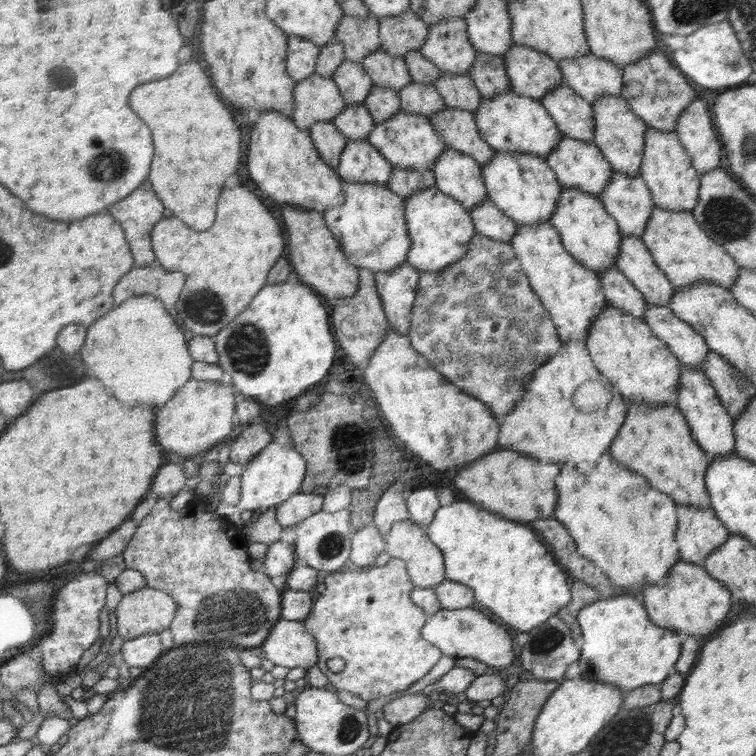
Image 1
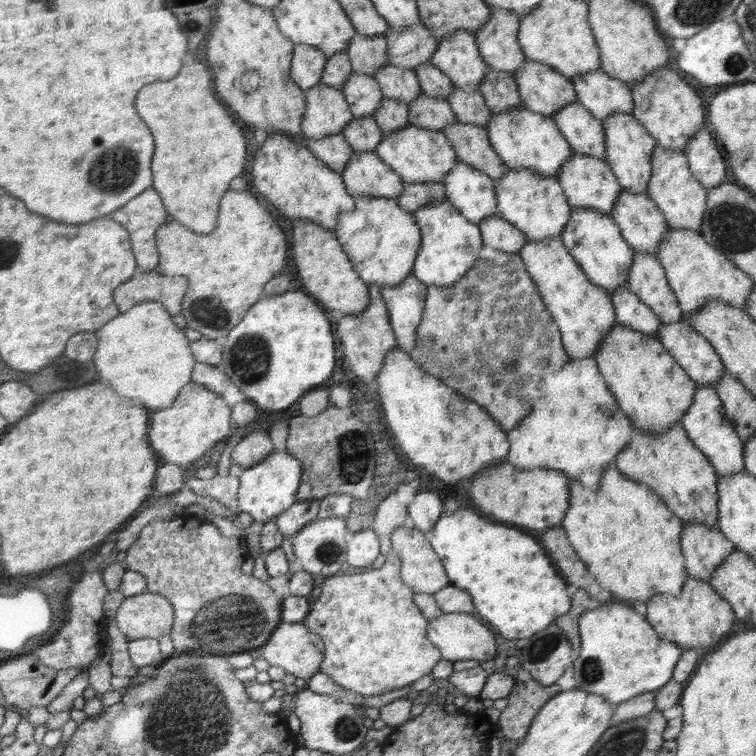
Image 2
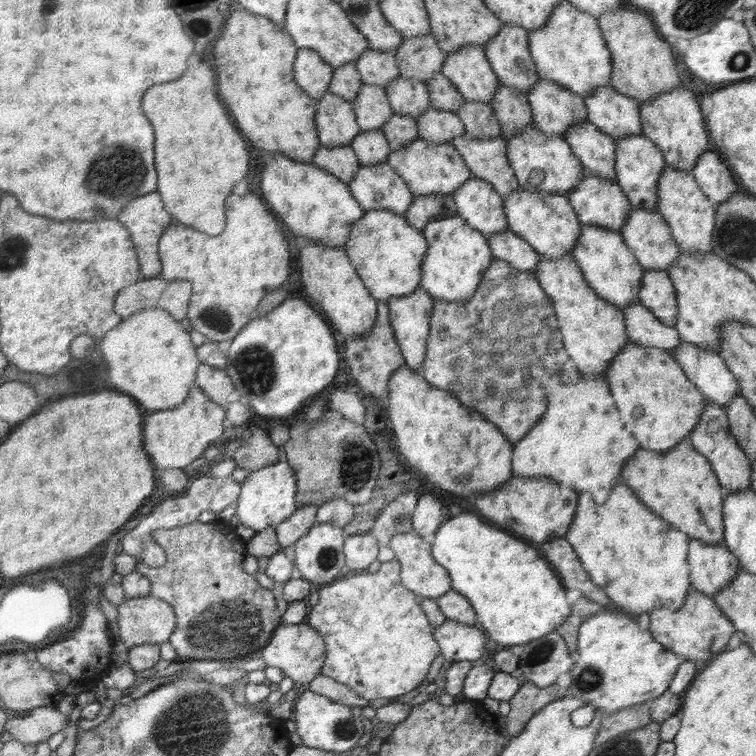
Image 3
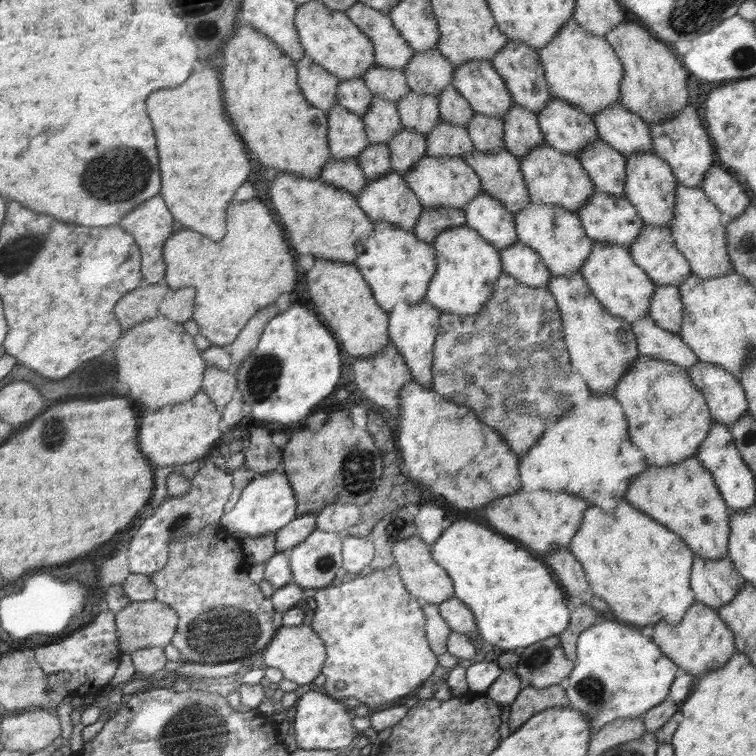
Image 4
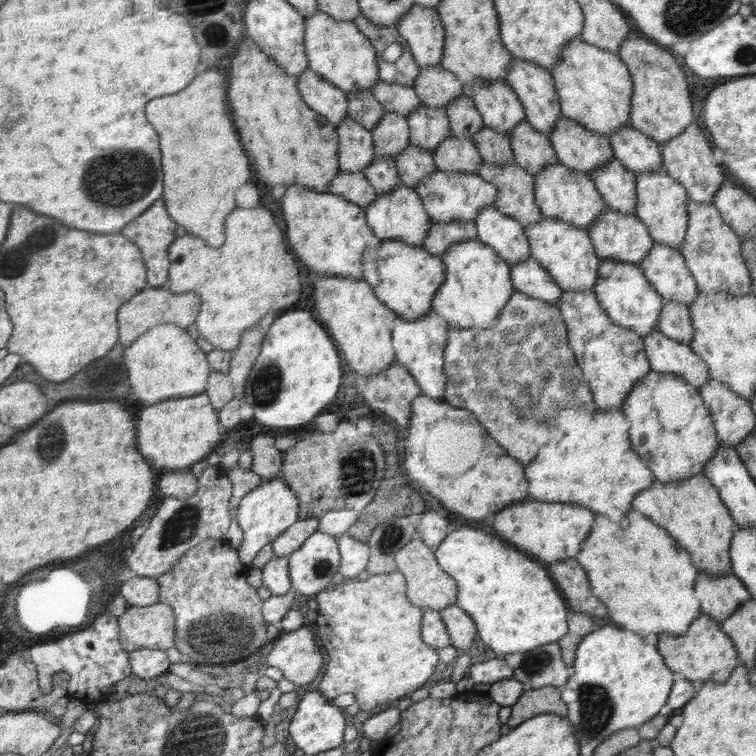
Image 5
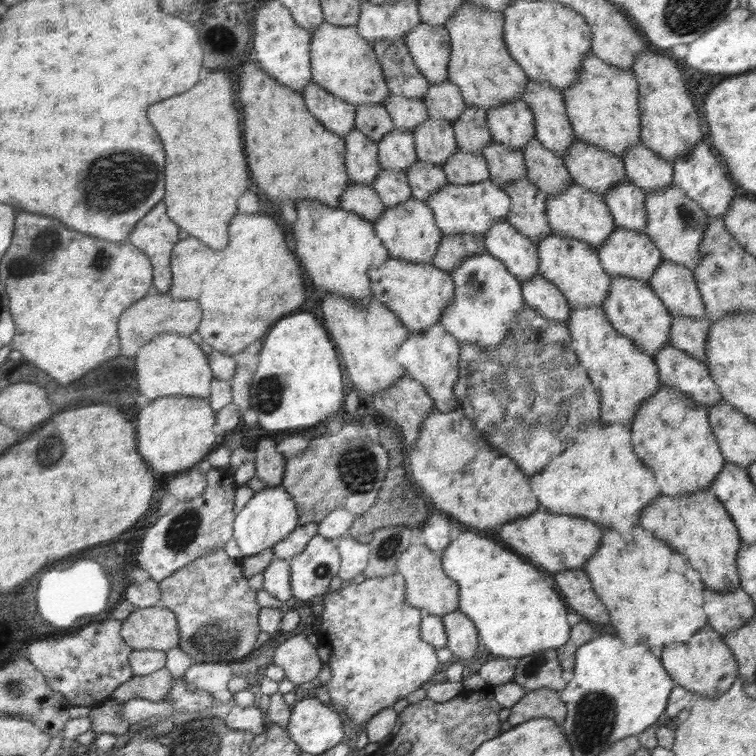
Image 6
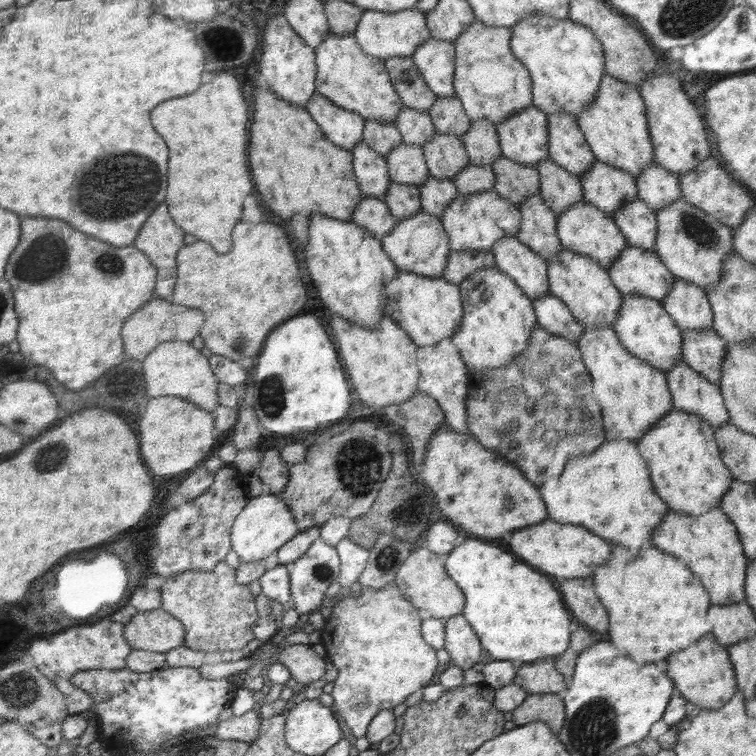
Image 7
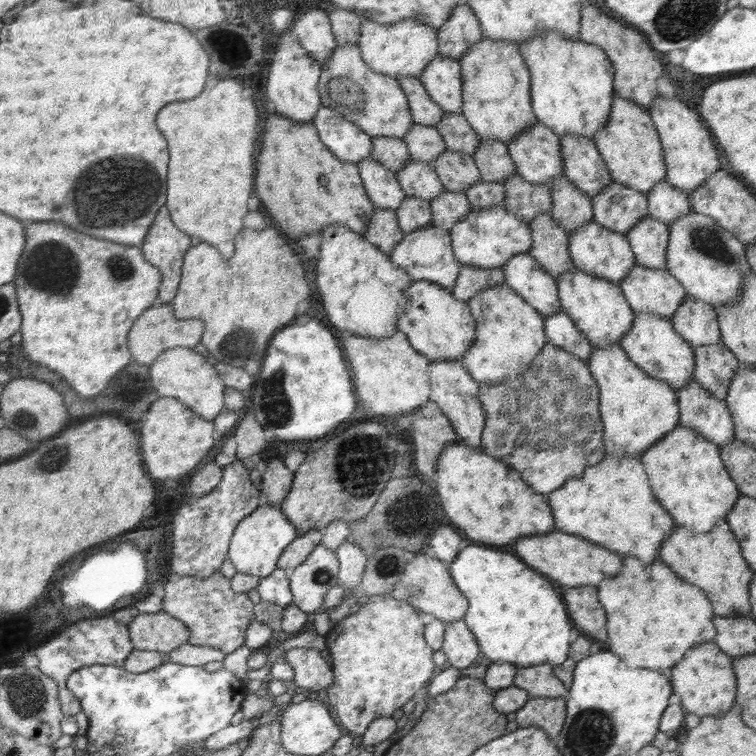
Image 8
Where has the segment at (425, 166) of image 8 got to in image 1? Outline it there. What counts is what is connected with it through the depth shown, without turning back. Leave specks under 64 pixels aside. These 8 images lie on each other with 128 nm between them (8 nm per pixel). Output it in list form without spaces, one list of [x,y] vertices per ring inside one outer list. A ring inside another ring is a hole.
[[[347,59],[336,68],[336,74],[331,79],[338,85],[348,105],[354,103],[362,105],[363,100],[374,86],[374,81],[363,66]]]

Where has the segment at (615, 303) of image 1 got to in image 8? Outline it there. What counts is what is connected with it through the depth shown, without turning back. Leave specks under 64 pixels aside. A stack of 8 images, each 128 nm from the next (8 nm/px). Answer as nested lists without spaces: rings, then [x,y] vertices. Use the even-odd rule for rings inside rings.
[[[696,380],[675,391],[680,424],[693,428],[722,448],[735,438],[735,424],[725,401],[711,396]]]

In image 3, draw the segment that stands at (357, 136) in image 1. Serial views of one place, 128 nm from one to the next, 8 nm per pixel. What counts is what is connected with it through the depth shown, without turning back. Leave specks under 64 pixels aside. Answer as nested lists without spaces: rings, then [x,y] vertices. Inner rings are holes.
[[[382,130],[360,132],[350,147],[359,157],[359,164],[363,166],[384,163],[391,153],[391,146],[388,145],[387,137]]]

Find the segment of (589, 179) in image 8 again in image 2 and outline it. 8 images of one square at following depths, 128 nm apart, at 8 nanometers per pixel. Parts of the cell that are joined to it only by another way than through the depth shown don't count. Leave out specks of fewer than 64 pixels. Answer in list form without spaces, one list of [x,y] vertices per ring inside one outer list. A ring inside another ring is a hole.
[[[506,8],[492,10],[491,22],[475,34],[479,52],[492,70],[508,72],[515,77],[527,63],[519,44],[522,18]]]

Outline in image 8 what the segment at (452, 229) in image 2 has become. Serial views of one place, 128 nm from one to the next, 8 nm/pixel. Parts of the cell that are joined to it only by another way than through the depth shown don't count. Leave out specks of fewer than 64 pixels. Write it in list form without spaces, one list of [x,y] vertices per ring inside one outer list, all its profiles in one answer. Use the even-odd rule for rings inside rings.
[[[505,282],[480,290],[467,300],[467,305],[477,321],[477,336],[476,344],[460,361],[480,385],[500,385],[516,380],[548,344],[544,316]]]

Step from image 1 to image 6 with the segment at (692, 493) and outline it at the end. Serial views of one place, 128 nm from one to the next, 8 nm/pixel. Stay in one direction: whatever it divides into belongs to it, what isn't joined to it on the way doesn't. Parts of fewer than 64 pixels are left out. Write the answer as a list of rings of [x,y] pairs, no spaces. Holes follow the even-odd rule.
[[[709,490],[684,498],[661,494],[648,512],[644,510],[644,528],[672,544],[672,549],[686,557],[699,571],[706,588],[727,593],[742,586],[737,567],[737,558],[744,547],[742,537],[726,506]]]

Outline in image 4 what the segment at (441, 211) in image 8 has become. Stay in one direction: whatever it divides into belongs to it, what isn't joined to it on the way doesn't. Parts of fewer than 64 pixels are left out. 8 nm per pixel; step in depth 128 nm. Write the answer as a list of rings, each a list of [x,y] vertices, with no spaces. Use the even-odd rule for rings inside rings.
[[[404,126],[395,135],[387,144],[391,152],[391,168],[403,176],[418,159],[426,155],[427,145],[423,134]]]

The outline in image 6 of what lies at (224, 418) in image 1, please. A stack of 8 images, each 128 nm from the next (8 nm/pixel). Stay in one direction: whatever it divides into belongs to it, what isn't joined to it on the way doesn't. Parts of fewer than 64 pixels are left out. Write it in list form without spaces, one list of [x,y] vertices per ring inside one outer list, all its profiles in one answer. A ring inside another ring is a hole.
[[[172,395],[160,397],[140,410],[140,452],[158,472],[178,472],[204,460],[216,444],[214,411],[208,399]]]

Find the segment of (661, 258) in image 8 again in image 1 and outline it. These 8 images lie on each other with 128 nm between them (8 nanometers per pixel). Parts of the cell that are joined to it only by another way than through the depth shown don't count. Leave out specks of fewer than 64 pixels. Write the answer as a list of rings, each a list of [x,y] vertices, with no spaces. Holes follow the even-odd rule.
[[[566,82],[558,90],[544,96],[541,104],[551,113],[563,136],[571,137],[572,140],[595,142],[595,113],[592,104]]]

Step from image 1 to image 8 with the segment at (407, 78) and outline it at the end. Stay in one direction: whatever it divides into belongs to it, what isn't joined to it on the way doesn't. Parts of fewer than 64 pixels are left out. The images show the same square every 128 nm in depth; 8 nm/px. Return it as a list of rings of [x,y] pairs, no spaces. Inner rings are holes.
[[[446,149],[433,160],[432,165],[448,191],[464,193],[481,179],[478,165],[469,154]]]

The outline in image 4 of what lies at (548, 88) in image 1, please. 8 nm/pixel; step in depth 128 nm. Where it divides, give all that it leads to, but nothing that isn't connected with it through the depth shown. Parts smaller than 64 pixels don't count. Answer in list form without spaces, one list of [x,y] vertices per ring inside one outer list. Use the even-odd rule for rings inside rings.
[[[554,95],[546,110],[539,112],[537,121],[547,146],[578,158],[602,140],[597,125],[583,109]]]

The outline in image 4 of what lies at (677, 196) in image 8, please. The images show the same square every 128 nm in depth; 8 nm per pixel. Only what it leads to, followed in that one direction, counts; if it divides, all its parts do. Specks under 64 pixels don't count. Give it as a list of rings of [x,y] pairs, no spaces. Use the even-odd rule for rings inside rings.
[[[621,103],[603,108],[592,120],[602,141],[624,156],[655,152],[651,127]]]

